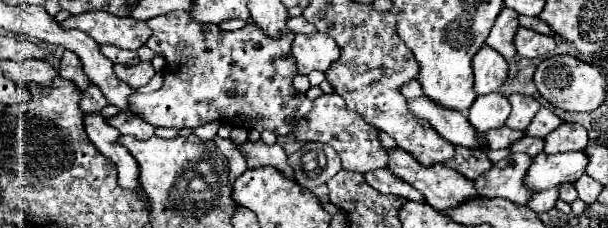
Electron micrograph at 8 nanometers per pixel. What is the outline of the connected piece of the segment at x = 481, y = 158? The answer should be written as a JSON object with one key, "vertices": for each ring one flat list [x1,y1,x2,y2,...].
{"vertices":[[456,146,454,158,448,160,448,162,444,162,444,166,454,168,462,176,466,176,468,180,476,180,482,172,486,172,486,170,492,168,492,162,488,160,486,152,474,152,474,150]]}

